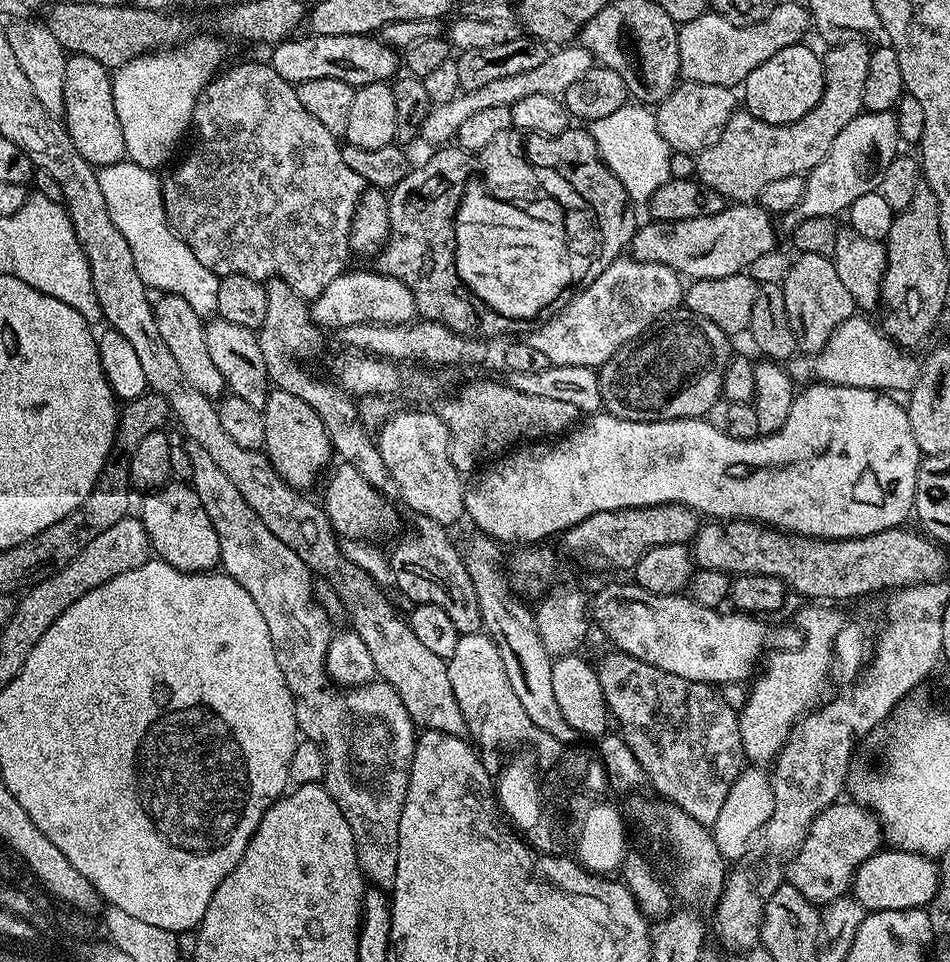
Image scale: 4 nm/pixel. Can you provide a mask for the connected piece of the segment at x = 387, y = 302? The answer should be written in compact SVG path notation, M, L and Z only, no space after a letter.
M346 270L311 303L312 320L321 329L339 330L346 326L364 324L404 324L411 323L417 315L417 304L404 283L398 279L382 275L375 270Z

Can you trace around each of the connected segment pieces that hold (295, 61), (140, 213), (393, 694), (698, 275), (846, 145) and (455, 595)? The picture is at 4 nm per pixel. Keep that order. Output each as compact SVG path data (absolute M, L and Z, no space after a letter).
M297 34L287 40L281 40L271 52L270 63L274 74L286 78L286 82L290 82L293 86L310 82L310 78L338 78L350 87L358 89L375 80L391 81L397 75L397 49L391 48L375 35Z
M127 158L99 169L96 177L98 186L102 186L102 198L106 198L106 210L110 210L110 220L118 226L122 238L126 238L144 287L149 290L157 288L160 294L186 298L194 314L211 317L218 306L220 277L202 266L202 262L194 258L194 250L190 250L190 246L186 246L186 242L182 242L168 225L161 177L153 169L133 164Z
M194 443L187 445L190 462L194 462L194 474L190 481L192 489L202 498L202 506L206 506L206 514L210 514L210 522L214 522L214 534L218 534L218 550L220 551L219 567L227 576L232 576L262 613L262 619L270 630L270 642L274 642L274 658L276 668L282 670L284 687L292 696L294 724L300 728L303 739L313 740L324 755L324 789L338 802L338 810L346 814L346 822L350 822L350 830L356 843L356 857L360 870L369 885L383 890L391 889L394 874L398 866L398 822L402 822L402 806L406 802L408 775L412 769L412 759L416 749L418 729L413 724L410 714L406 714L406 706L402 706L402 698L398 698L398 690L377 678L371 684L362 684L358 688L337 690L328 679L326 670L326 650L334 635L334 627L328 616L312 601L313 573L279 538L274 538L262 518L250 510L246 498L238 494L238 486L222 474L222 466L210 459L210 454L202 450L202 446Z
M732 202L718 214L685 220L652 220L641 223L631 242L635 259L670 266L689 281L706 278L730 278L751 269L762 254L777 251L776 228L772 213L756 202Z
M864 111L838 134L826 158L805 177L803 196L794 210L785 213L782 222L793 228L807 217L837 217L854 200L879 189L886 166L897 156L901 143L897 118L891 112Z
M419 517L415 521L412 533L404 536L396 544L392 556L390 552L390 576L396 579L396 588L405 596L412 600L413 605L429 604L439 606L441 610L446 610L446 615L454 622L454 626L459 630L461 636L469 636L481 631L484 627L482 618L482 606L478 606L478 590L474 590L474 582L464 565L464 557L461 549L452 545L452 540L448 537L449 529L443 524L435 524L430 518Z

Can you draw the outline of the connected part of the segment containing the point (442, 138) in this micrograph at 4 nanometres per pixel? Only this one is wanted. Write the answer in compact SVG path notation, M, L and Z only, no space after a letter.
M560 46L549 51L546 62L542 62L535 70L526 70L523 74L514 74L511 78L497 78L494 82L482 86L477 92L461 91L450 102L442 102L428 111L426 122L422 122L420 136L431 146L444 146L455 141L458 126L470 118L470 114L478 114L478 110L490 110L494 106L506 106L519 102L522 98L532 97L534 94L546 94L563 97L566 90L570 90L573 82L578 82L586 70L594 67L594 61L583 46Z

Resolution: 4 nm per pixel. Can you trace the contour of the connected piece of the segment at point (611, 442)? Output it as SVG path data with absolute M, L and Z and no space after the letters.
M809 383L805 392L797 391L790 406L790 414L786 422L776 432L761 434L755 440L736 440L727 432L714 427L707 419L695 420L659 420L658 422L638 422L623 420L607 414L592 414L583 422L577 423L567 434L555 442L528 442L517 446L507 454L493 459L487 466L481 467L465 483L464 510L467 519L477 524L483 535L492 537L497 542L512 546L532 546L544 542L547 536L562 534L570 526L590 518L590 514L598 514L602 510L618 510L619 508L653 508L659 504L680 504L691 508L693 512L716 522L731 520L750 520L787 532L793 536L806 536L818 540L858 539L864 535L878 534L879 531L901 527L907 516L911 517L916 503L916 479L922 453L918 442L914 442L914 430L910 430L908 409L900 404L895 395L878 392L874 388L851 388L850 386L834 386L833 384Z

